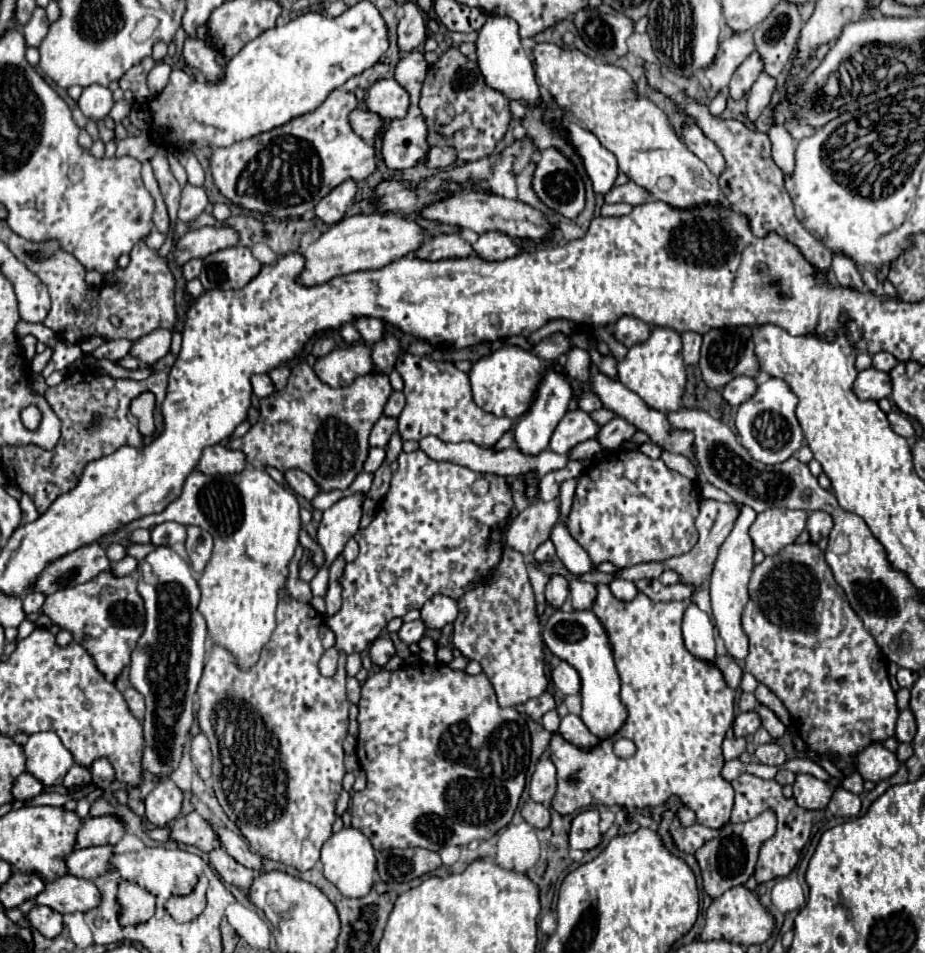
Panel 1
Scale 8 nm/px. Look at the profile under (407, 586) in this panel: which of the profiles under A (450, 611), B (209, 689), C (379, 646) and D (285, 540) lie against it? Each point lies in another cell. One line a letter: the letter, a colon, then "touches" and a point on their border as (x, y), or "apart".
A: touches (438, 593)
B: touches (327, 650)
C: touches (372, 643)
D: apart

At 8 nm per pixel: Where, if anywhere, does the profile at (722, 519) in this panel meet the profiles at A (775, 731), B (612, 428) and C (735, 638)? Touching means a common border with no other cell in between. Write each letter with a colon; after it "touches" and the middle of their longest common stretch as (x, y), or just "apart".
A: apart
B: apart
C: touches (726, 538)

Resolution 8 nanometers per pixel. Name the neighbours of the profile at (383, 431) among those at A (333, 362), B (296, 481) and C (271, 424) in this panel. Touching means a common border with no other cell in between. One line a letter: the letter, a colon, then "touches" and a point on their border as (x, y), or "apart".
A: apart
B: apart
C: touches (370, 431)

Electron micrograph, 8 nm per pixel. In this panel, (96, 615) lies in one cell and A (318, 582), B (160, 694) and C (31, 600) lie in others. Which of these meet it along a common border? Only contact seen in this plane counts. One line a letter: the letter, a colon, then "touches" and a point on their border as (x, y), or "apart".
A: apart
B: touches (144, 618)
C: touches (42, 603)

